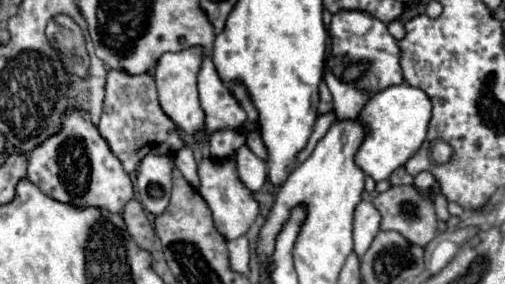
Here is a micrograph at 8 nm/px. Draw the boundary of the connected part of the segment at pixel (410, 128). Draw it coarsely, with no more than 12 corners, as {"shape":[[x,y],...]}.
{"shape":[[400,84],[358,116],[356,166],[376,182],[422,146],[432,102]]}

